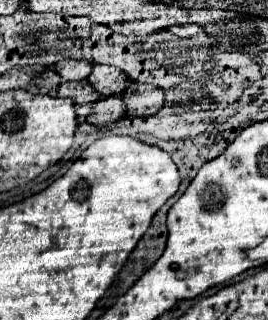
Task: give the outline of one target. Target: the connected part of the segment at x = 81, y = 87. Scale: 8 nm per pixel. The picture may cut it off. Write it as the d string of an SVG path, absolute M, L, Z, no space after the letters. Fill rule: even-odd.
M65 81L57 89L59 97L71 97L77 103L95 103L101 95L87 81Z

